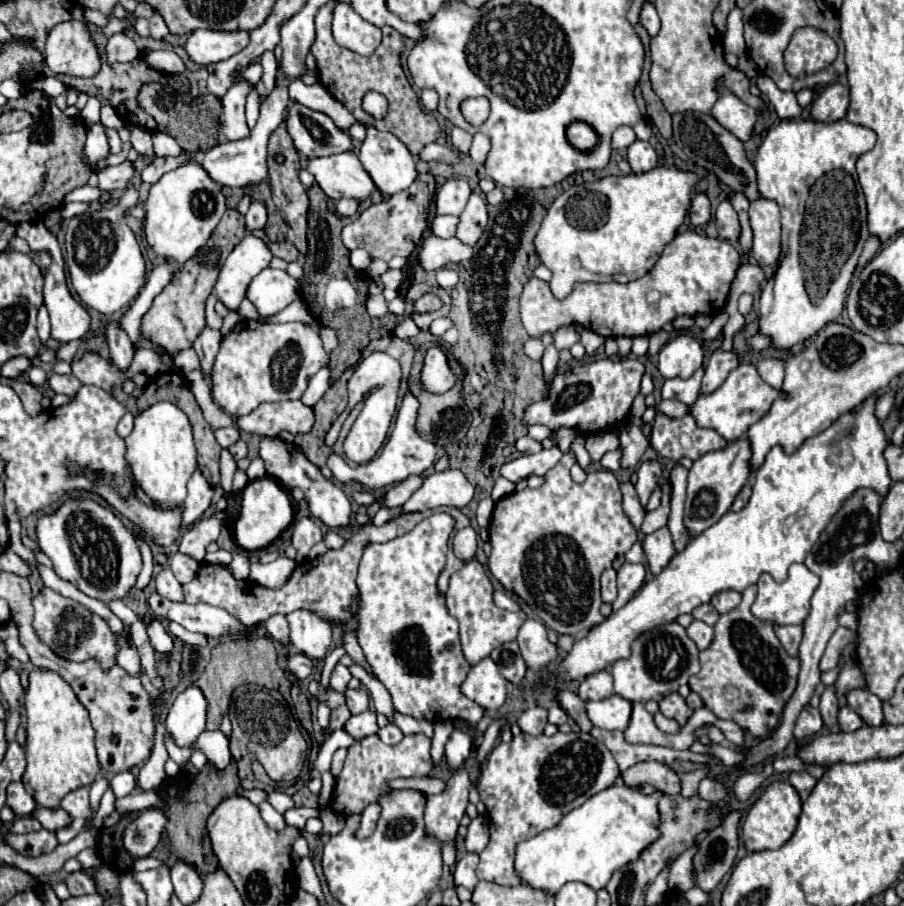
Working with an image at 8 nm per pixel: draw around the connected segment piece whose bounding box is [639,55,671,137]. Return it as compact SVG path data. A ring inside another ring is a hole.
M647 55L647 61L643 65L643 75L639 79L639 87L641 87L643 99L647 103L647 117L659 129L659 133L663 137L671 137L671 115L665 111L661 99L651 89L651 83L649 83L649 65L651 63L649 63L649 55Z

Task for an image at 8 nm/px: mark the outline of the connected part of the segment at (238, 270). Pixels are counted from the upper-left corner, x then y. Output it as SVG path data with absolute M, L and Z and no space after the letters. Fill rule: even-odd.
M247 233L245 239L233 249L233 253L227 257L225 265L219 271L219 279L215 285L217 299L229 311L237 311L241 301L245 299L247 285L257 273L269 267L271 257L273 255L267 249L267 245L255 235Z

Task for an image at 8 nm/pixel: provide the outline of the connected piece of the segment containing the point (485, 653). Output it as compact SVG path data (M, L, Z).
M477 559L469 561L461 571L451 575L451 583L445 595L445 605L447 605L449 615L455 617L459 623L459 637L461 637L463 653L471 665L477 665L481 659L489 657L489 653L501 643L515 641L521 623L527 619L523 611L517 611L517 613L503 611L493 603L493 583L485 567Z

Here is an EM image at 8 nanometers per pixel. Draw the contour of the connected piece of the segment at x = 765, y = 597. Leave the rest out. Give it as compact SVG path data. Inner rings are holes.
M793 563L783 583L773 581L771 575L761 575L761 579L757 581L759 593L751 606L751 612L755 617L769 621L773 625L801 625L809 615L809 603L817 585L819 585L817 575L813 575L803 563Z

